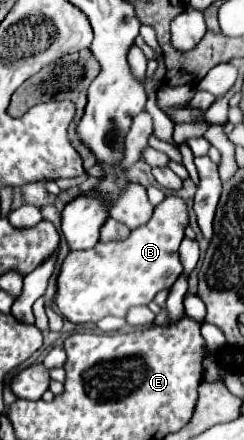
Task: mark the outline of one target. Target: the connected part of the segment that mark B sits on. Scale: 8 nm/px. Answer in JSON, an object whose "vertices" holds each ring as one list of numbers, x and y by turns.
{"vertices":[[167,195,154,208,151,221,133,229,127,239,99,241,89,251,69,253,57,277,55,307,71,323,97,323,107,315,125,317,131,307,149,305,159,291,169,289,183,273,179,245,187,225,187,203,177,195]]}

